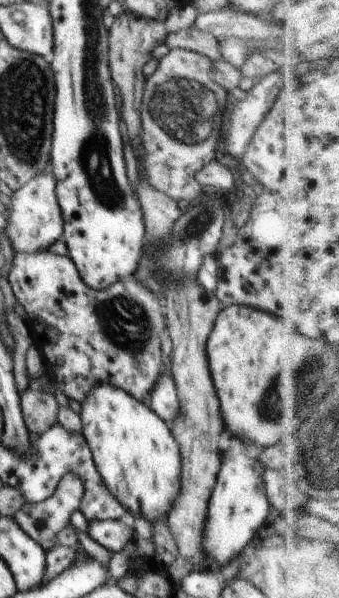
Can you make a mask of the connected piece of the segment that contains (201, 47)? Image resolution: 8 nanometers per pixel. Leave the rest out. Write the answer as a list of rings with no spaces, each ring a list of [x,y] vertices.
[[[189,28],[187,30],[172,31],[167,33],[166,45],[169,49],[181,48],[191,50],[199,55],[204,55],[213,60],[221,60],[219,51],[219,39],[207,31],[198,31]]]

